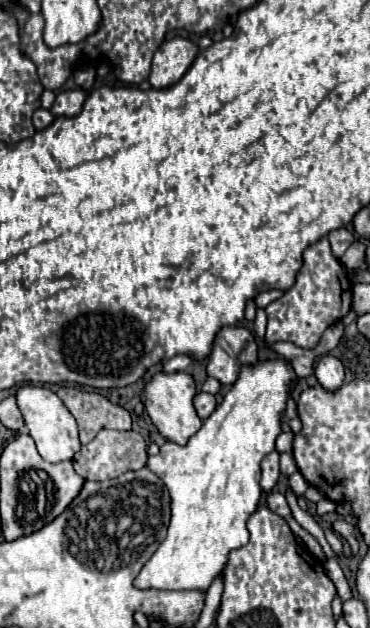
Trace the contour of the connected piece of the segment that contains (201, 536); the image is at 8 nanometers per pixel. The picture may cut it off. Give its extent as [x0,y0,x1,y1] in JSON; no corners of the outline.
[134,360,294,592]

